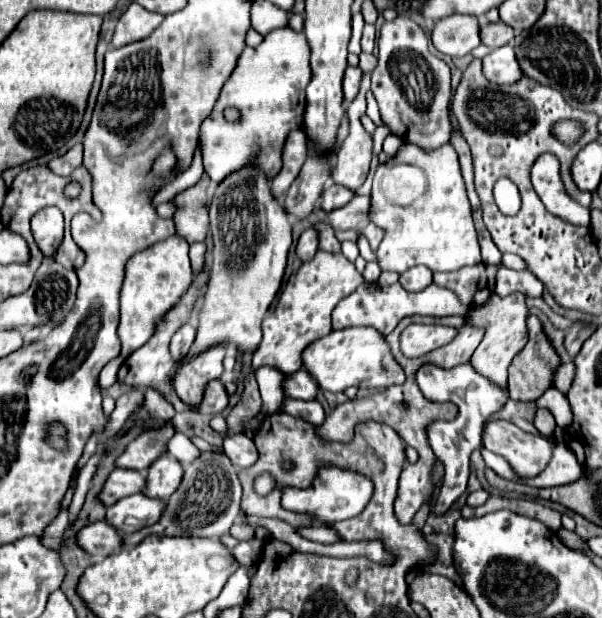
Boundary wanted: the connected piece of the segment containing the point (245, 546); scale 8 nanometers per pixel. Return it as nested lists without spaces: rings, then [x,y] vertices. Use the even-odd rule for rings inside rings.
[[[257,536],[249,538],[249,540],[243,540],[239,542],[235,548],[233,548],[233,558],[237,560],[237,564],[243,564],[243,566],[251,566],[257,562],[259,554],[261,554],[261,548],[263,548],[263,540],[259,540]]]

